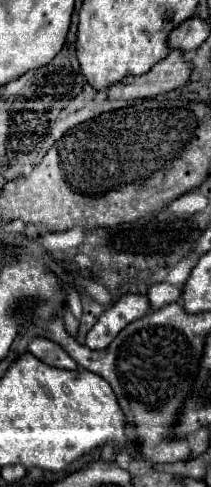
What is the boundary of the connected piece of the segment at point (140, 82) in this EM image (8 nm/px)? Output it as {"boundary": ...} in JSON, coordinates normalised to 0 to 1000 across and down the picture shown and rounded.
{"boundary":[[[806,105],[796,117],[749,125],[701,150],[682,150],[664,158],[588,158],[578,166],[559,166],[521,183],[502,183],[502,195],[512,195],[512,203],[720,203],[739,195],[863,179],[891,166],[891,158],[900,158],[900,133],[872,125],[872,109]]]}

